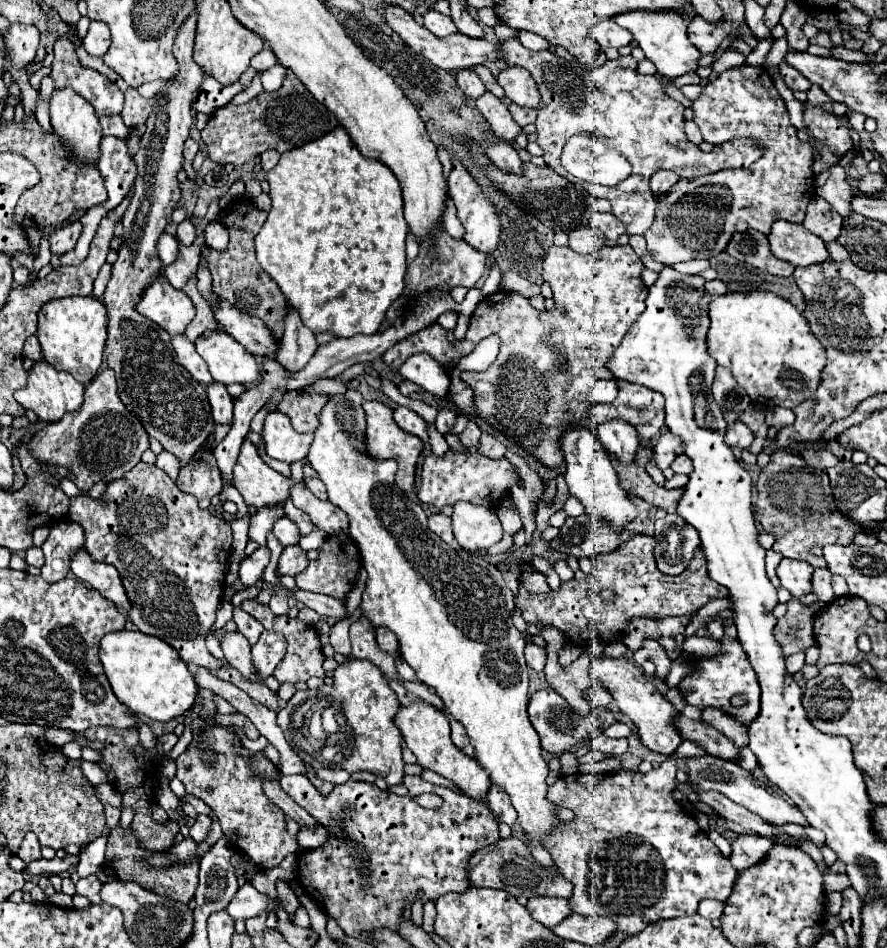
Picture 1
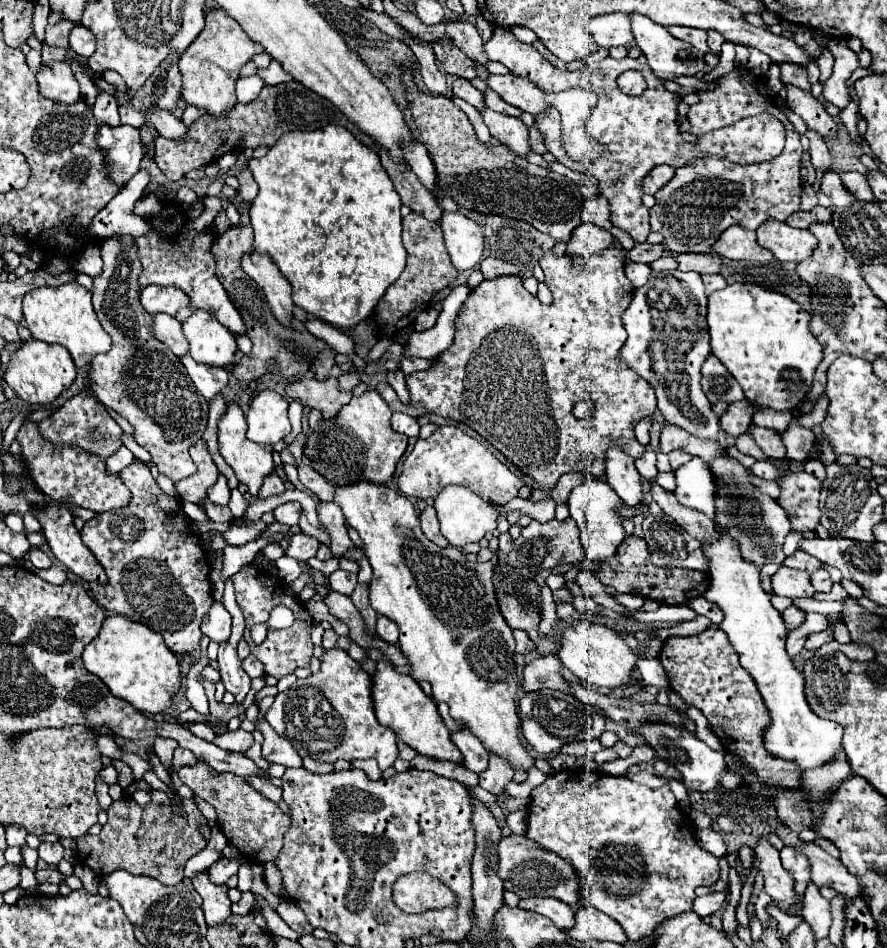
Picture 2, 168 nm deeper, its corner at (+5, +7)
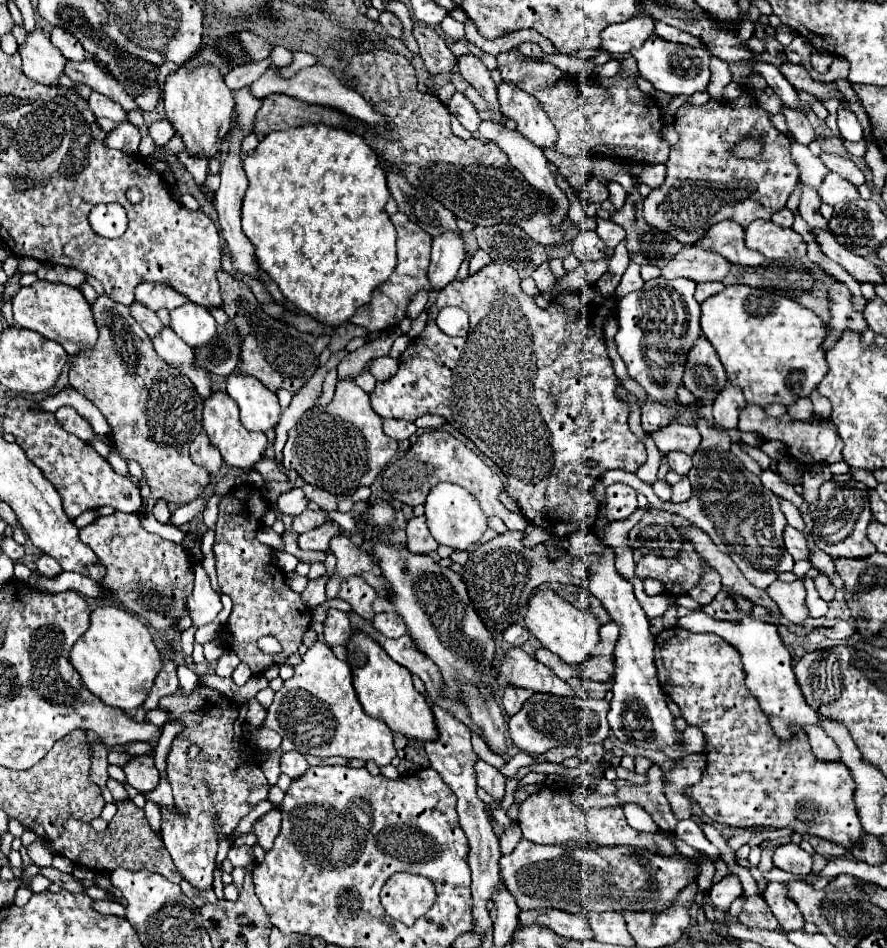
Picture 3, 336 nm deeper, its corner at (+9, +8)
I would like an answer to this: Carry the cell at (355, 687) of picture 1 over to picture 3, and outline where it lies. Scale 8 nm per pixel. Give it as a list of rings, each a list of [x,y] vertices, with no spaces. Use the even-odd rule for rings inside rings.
[[[317,640],[293,670],[295,674],[275,692],[273,704],[267,710],[265,728],[275,730],[283,738],[279,752],[295,750],[317,758],[345,756],[373,760],[377,766],[391,764],[397,754],[393,748],[393,734],[385,722],[371,718],[361,708],[347,662],[335,658],[331,648]]]

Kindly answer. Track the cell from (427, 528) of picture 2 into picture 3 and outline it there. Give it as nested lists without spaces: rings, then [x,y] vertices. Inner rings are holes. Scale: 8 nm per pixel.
[[[417,516],[407,522],[407,548],[409,548],[409,552],[431,554],[437,550],[437,546],[439,544],[433,540],[433,536],[427,530],[425,516]]]

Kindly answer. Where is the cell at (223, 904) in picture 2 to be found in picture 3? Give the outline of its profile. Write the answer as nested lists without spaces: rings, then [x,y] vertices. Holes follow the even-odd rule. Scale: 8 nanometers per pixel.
[[[201,680],[199,684],[193,688],[191,694],[185,694],[181,688],[159,700],[159,708],[169,712],[169,720],[173,722],[181,722],[185,728],[175,736],[169,754],[167,754],[167,780],[173,788],[173,802],[175,808],[163,808],[161,806],[161,816],[163,816],[163,824],[161,824],[161,834],[163,834],[163,842],[167,852],[171,854],[177,870],[181,872],[181,876],[195,886],[197,890],[209,890],[213,888],[213,870],[215,870],[215,854],[219,848],[219,838],[223,838],[227,832],[233,832],[235,826],[239,824],[239,820],[243,816],[247,816],[257,802],[267,800],[269,796],[269,782],[261,772],[261,762],[257,758],[257,750],[253,748],[245,748],[245,750],[235,750],[233,748],[233,738],[235,738],[235,720],[239,718],[239,710],[237,706],[223,696],[221,692],[203,686]],[[195,744],[201,748],[201,754],[197,760],[189,760],[187,758],[187,750],[189,746]]]

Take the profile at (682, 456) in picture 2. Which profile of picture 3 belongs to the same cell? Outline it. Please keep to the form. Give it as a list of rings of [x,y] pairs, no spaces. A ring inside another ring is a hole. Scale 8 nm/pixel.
[[[669,452],[667,454],[667,462],[669,462],[669,468],[675,470],[677,474],[687,474],[691,470],[691,456],[689,454]]]

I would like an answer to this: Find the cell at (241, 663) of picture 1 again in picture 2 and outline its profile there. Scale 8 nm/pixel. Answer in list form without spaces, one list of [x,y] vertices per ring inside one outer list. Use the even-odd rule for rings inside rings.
[[[213,601],[213,609],[205,615],[205,621],[201,623],[201,631],[215,643],[225,643],[231,637],[231,615],[229,611]]]

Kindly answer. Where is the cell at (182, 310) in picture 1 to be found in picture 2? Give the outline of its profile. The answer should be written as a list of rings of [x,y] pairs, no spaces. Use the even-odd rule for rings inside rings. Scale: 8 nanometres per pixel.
[[[149,285],[141,291],[141,305],[151,315],[157,315],[157,313],[177,315],[181,307],[189,305],[189,297],[177,287]]]

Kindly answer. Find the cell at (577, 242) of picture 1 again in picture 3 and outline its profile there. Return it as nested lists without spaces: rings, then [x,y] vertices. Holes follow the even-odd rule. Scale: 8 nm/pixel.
[[[583,230],[583,232],[573,240],[573,254],[575,254],[581,262],[607,258],[605,242],[597,236],[595,230]]]

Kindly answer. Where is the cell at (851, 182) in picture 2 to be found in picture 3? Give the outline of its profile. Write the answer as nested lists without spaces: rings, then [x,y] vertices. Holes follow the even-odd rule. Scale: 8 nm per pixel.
[[[829,172],[823,178],[817,194],[819,194],[821,202],[825,202],[829,206],[837,206],[839,202],[851,202],[851,200],[859,198],[857,186],[853,186],[851,182],[847,182],[845,178],[841,178],[835,172]]]

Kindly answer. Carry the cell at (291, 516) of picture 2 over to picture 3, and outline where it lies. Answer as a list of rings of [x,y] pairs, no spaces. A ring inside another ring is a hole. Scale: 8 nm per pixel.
[[[293,488],[285,494],[281,494],[277,504],[279,504],[279,510],[287,516],[299,516],[307,508],[307,500],[305,500],[305,494],[301,488]]]

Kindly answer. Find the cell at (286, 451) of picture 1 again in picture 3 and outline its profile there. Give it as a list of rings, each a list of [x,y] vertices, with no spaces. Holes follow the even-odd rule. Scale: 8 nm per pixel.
[[[239,372],[231,374],[227,378],[227,394],[239,404],[241,424],[247,430],[267,432],[281,418],[277,396],[269,392],[255,376],[245,376]]]

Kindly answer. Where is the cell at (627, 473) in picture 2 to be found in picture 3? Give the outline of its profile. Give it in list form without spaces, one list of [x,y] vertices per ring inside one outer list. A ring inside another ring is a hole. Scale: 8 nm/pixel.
[[[611,484],[611,486],[607,486],[605,488],[605,504],[607,504],[605,518],[609,522],[629,518],[637,510],[635,494],[637,492],[627,484]]]

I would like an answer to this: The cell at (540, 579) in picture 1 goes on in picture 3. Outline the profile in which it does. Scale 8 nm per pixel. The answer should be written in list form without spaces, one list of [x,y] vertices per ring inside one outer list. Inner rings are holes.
[[[505,688],[505,694],[503,694],[503,708],[509,716],[517,714],[523,706],[523,702],[531,696],[533,692],[525,692],[523,688]]]

